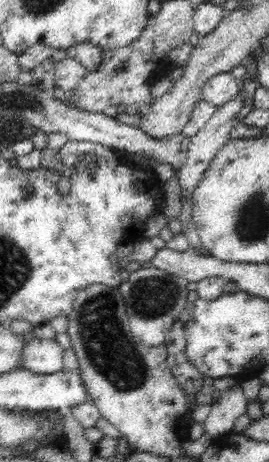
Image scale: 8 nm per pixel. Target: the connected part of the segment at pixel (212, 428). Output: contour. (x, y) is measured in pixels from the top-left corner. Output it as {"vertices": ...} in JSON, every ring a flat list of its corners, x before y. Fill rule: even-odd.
{"vertices":[[242,384,227,389,211,404,211,411,204,421,204,434,210,439,223,439,233,433,236,419,246,415,246,406,249,400,244,396]]}

